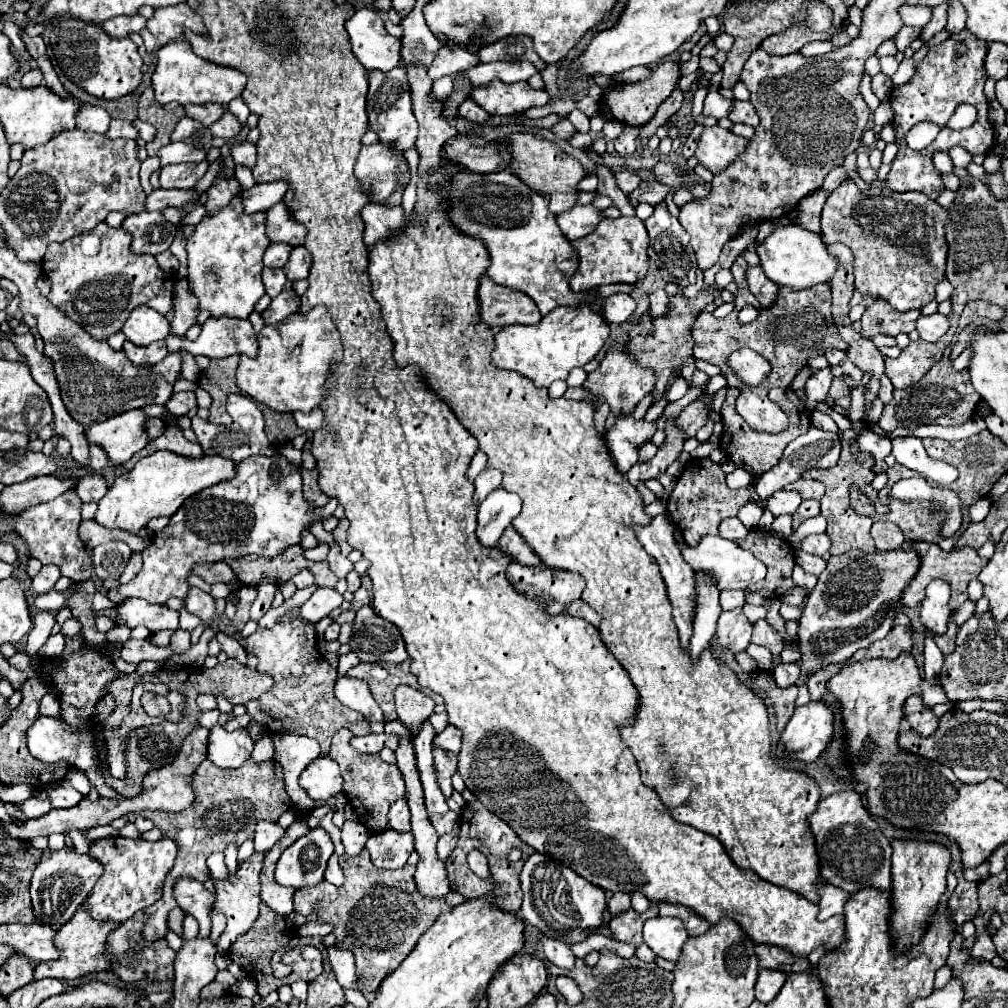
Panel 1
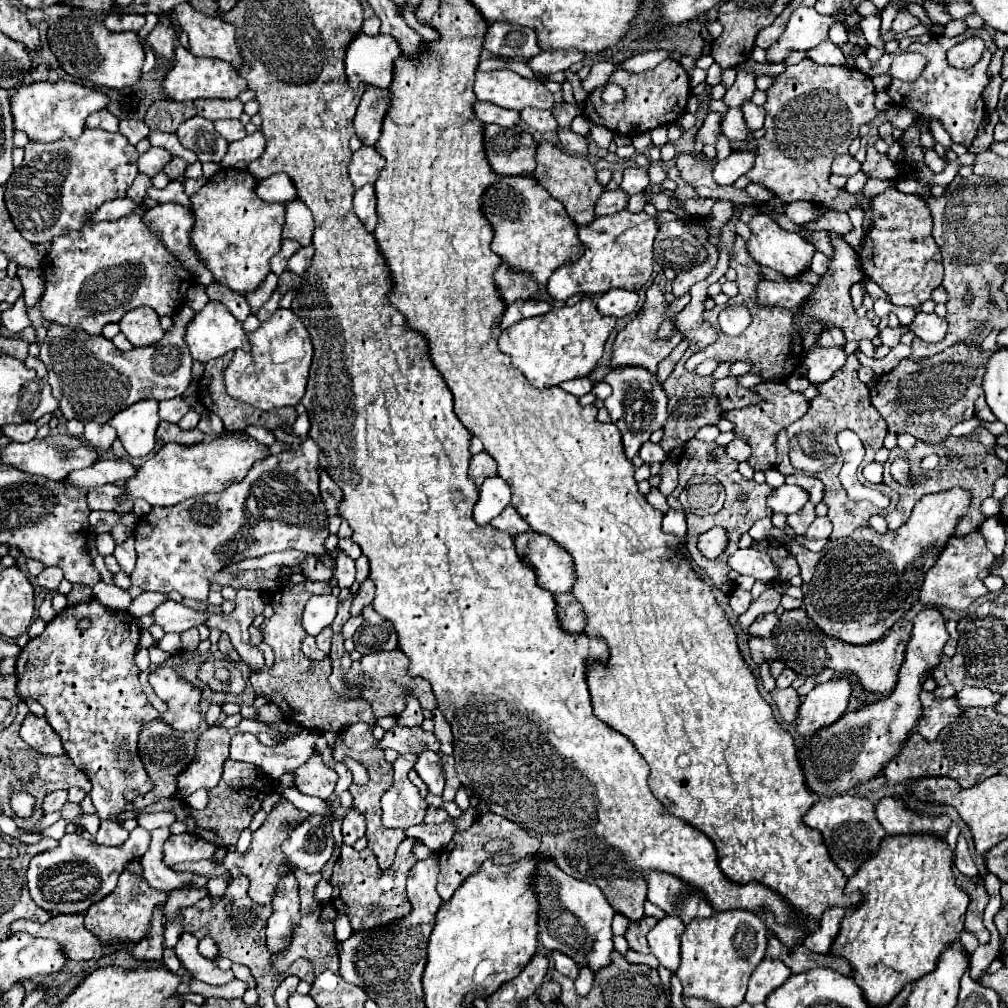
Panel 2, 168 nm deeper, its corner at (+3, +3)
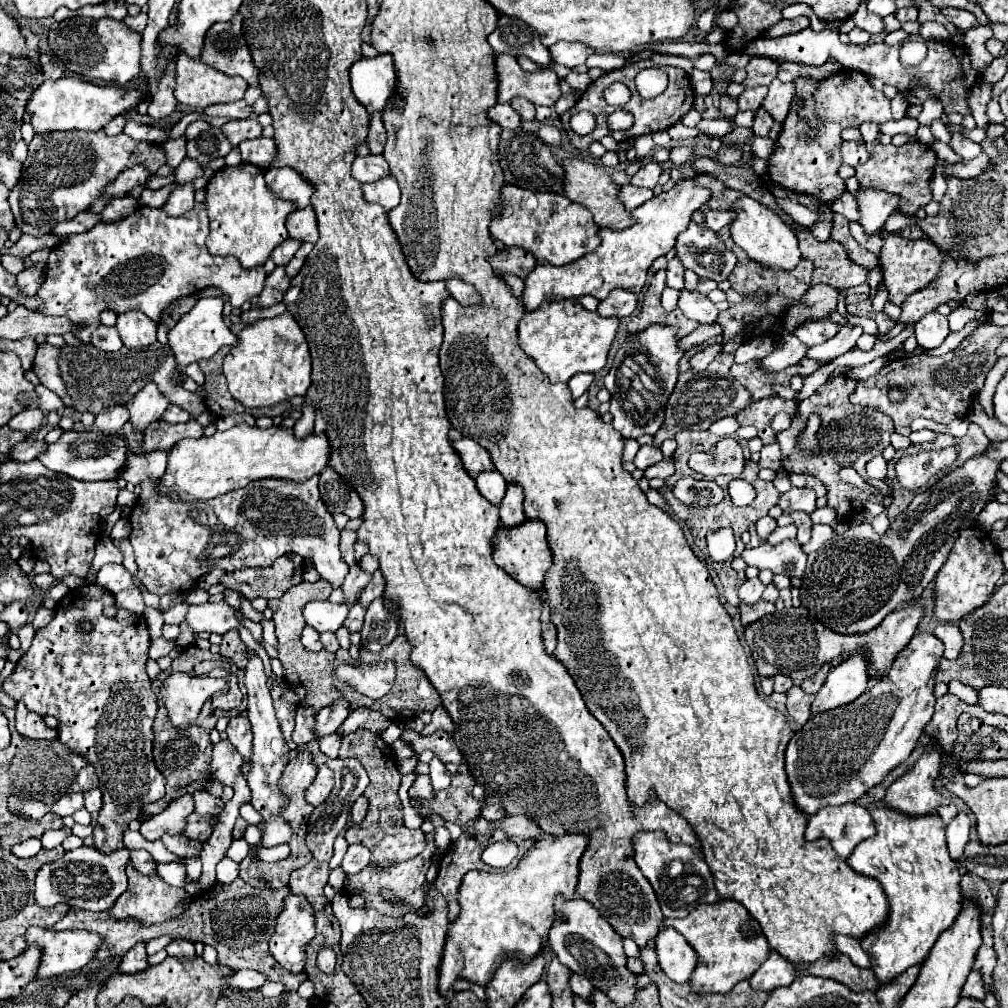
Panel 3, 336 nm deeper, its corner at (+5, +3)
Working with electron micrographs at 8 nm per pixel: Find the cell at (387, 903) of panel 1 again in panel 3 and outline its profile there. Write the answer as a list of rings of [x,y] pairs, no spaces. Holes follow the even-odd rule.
[[[434,832],[428,834],[428,846],[422,854],[418,854],[416,858],[412,860],[406,860],[406,862],[396,862],[396,864],[390,864],[388,868],[376,868],[376,866],[366,866],[362,872],[354,874],[354,876],[346,876],[346,892],[348,894],[360,894],[366,898],[366,906],[370,908],[376,908],[378,912],[390,912],[390,916],[400,916],[400,914],[406,914],[402,912],[402,908],[394,908],[394,904],[390,904],[390,900],[382,900],[382,894],[380,894],[380,888],[390,888],[394,890],[394,894],[400,898],[400,900],[406,900],[408,904],[414,904],[414,908],[422,908],[424,902],[426,902],[426,892],[424,892],[424,884],[426,884],[426,872],[432,864],[432,854],[434,854],[436,846],[434,846]]]

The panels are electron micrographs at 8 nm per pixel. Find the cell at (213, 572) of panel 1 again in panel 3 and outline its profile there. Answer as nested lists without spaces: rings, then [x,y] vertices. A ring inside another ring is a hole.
[[[284,554],[270,568],[244,568],[238,572],[226,572],[220,578],[220,584],[224,588],[242,592],[248,600],[272,600],[282,598],[288,588],[292,588],[296,582],[302,582],[302,572],[304,560],[298,554],[294,556],[294,560],[290,554]]]

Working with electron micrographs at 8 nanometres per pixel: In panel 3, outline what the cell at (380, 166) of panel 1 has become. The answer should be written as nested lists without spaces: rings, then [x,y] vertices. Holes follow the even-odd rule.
[[[368,154],[368,156],[358,156],[352,164],[352,176],[364,184],[364,182],[372,182],[372,180],[380,180],[382,176],[388,176],[388,164],[384,160],[384,156],[374,156],[374,154]]]

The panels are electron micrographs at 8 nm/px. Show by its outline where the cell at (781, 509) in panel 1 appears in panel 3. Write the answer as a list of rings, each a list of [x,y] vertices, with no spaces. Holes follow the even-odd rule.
[[[792,488],[790,492],[782,494],[780,496],[780,502],[778,506],[784,510],[784,512],[806,512],[806,514],[812,514],[816,510],[816,492],[810,490],[810,488]]]

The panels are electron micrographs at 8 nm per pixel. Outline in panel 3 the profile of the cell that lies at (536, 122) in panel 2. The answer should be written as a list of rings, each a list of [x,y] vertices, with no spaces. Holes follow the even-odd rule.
[[[512,98],[512,102],[510,102],[510,106],[522,116],[522,120],[524,122],[530,122],[530,120],[534,120],[534,106],[528,102],[528,100],[524,100],[524,98]]]

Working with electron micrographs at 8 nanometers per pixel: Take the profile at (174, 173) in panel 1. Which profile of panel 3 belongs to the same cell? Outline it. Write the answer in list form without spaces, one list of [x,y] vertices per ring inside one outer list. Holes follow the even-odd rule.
[[[178,136],[174,140],[168,140],[164,144],[164,152],[166,152],[166,164],[176,168],[186,158],[186,136]]]

